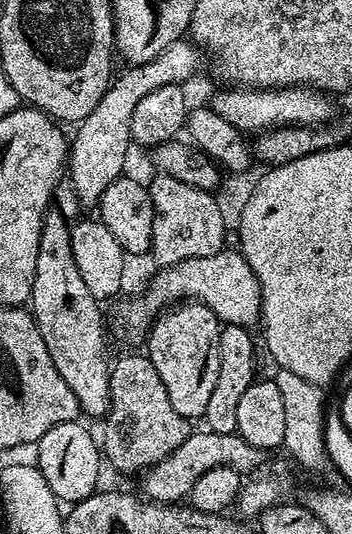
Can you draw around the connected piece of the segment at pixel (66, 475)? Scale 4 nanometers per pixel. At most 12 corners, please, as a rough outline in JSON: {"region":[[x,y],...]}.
{"region":[[79,421],[58,424],[35,447],[57,500],[97,493],[102,450]]}

